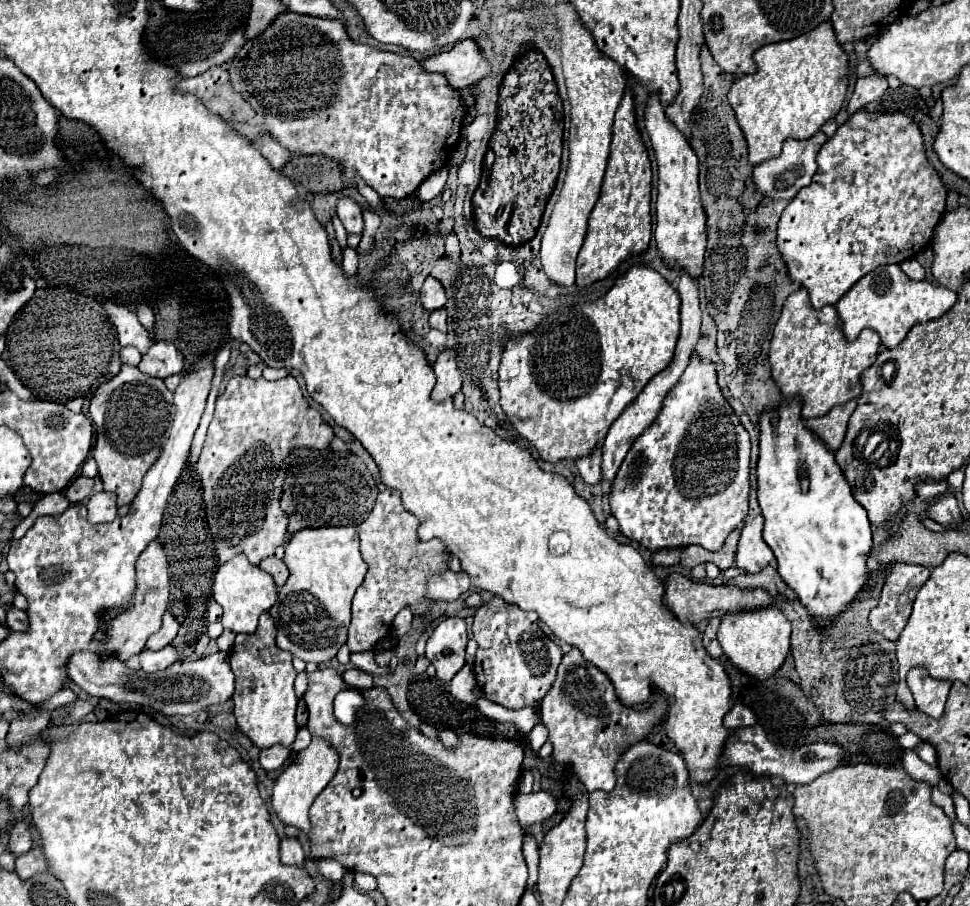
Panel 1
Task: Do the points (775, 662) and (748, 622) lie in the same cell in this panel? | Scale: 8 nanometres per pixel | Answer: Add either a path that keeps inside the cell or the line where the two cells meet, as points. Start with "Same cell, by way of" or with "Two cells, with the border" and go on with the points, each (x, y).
Same cell, by way of (777, 653)

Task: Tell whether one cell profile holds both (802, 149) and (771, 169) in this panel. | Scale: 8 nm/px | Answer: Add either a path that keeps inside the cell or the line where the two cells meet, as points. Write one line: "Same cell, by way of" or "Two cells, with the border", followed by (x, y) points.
Same cell, by way of (787, 160)

